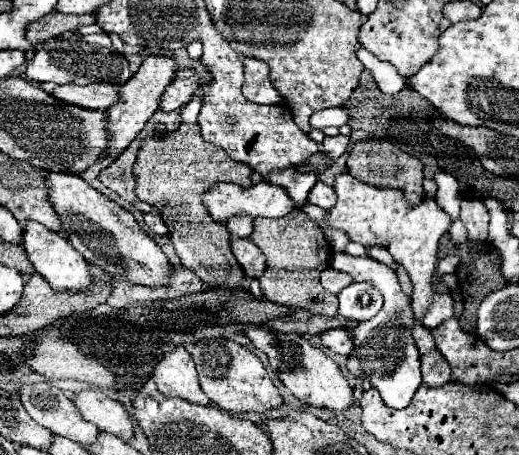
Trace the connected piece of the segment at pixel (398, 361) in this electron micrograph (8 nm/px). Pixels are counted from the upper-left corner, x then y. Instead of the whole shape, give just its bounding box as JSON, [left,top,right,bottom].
[330,253,422,409]

